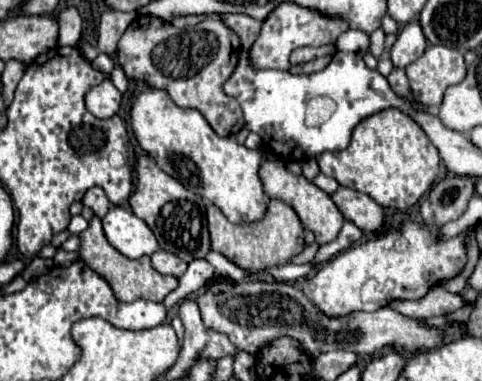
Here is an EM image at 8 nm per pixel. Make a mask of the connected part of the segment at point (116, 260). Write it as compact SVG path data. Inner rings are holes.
M92 216L92 220L88 222L88 228L84 232L78 234L80 238L80 258L86 266L90 266L98 276L102 276L110 288L114 290L114 296L120 300L120 302L132 302L132 300L138 300L138 298L146 298L146 300L152 300L152 302L162 302L176 286L178 286L178 280L174 276L164 276L164 274L158 274L152 266L150 266L150 258L148 256L142 256L142 258L126 258L124 254L116 252L116 248L112 248L100 228L100 218L98 216Z

